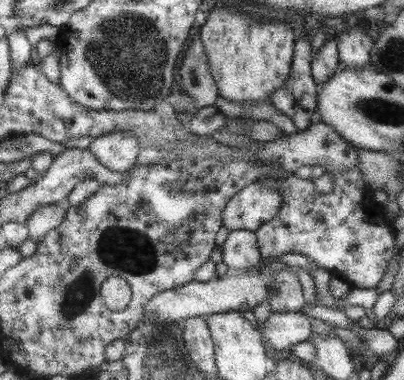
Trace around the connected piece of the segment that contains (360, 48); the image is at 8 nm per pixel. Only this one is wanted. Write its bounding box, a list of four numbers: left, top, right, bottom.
[336,27,374,69]

